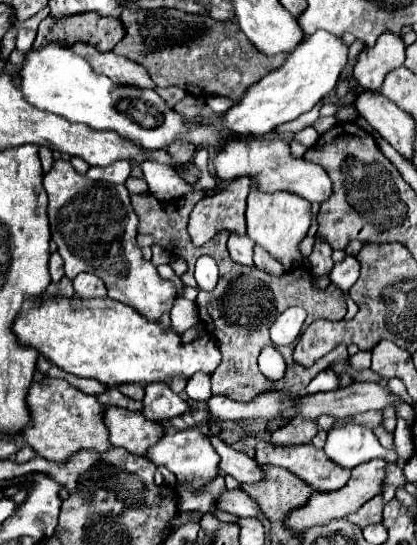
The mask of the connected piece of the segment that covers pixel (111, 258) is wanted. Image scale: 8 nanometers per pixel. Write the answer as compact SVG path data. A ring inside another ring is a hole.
M54 160L50 172L44 176L44 190L48 194L48 218L50 218L50 232L52 240L58 246L58 254L64 260L66 278L74 280L78 274L88 272L104 280L108 288L108 298L124 302L138 310L148 320L158 320L164 310L172 308L176 298L176 288L172 282L158 276L156 268L142 258L142 252L136 244L136 226L138 218L130 204L130 194L124 184L110 184L110 182L96 182L84 174L78 174L70 162Z

